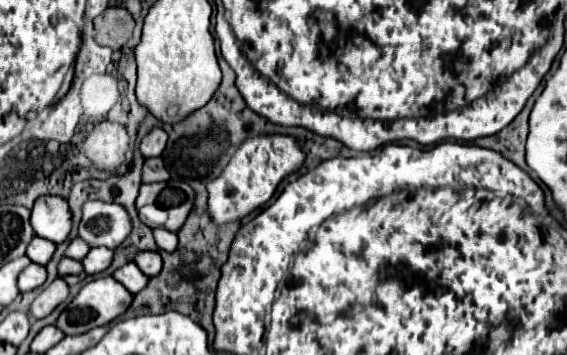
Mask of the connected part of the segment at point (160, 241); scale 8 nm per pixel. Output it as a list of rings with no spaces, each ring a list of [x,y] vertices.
[[[153,229],[153,237],[159,249],[163,251],[173,251],[177,247],[177,235],[167,229]]]

